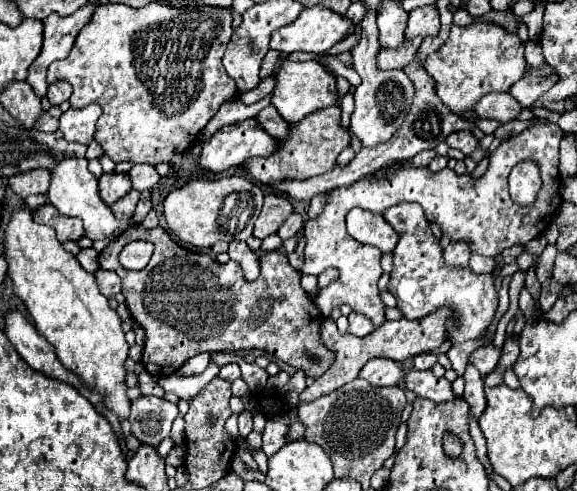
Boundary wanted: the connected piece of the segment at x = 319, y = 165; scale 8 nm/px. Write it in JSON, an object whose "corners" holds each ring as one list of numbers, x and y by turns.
{"corners":[[333,105,327,109,319,109,307,115,303,121,291,125,291,137,281,141,283,145,271,157,255,157,247,161,245,169,249,175,265,185,273,185,283,179,311,179,315,175,327,173,335,167,335,161,341,151,351,147,351,133,341,125,341,105]]}

